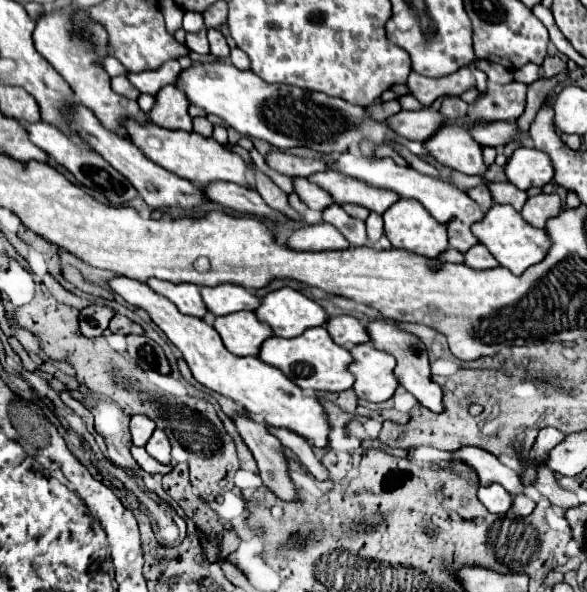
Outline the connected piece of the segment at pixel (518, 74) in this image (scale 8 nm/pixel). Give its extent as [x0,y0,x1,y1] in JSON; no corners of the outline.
[514,64,540,84]

